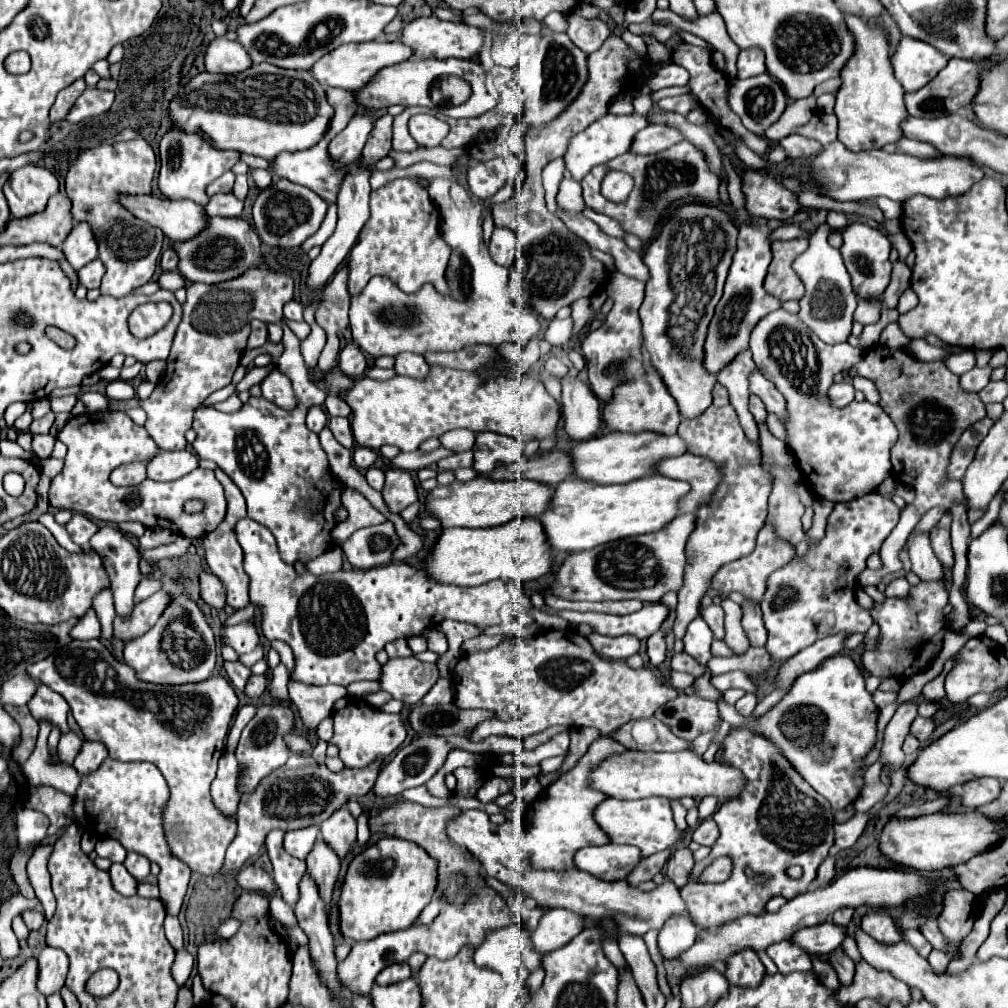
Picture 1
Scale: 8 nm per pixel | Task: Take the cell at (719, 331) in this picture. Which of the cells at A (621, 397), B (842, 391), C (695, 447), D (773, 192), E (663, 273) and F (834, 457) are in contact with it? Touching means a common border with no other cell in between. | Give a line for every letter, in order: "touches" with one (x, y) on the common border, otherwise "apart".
A: apart
B: apart
C: apart
D: touches (760, 216)
E: touches (717, 304)
F: touches (757, 323)

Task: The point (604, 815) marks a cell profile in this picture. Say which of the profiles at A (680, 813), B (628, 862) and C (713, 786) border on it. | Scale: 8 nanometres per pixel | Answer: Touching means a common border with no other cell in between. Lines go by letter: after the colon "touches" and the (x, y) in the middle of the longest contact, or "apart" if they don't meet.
A: touches (673, 819)
B: touches (631, 845)
C: touches (640, 798)

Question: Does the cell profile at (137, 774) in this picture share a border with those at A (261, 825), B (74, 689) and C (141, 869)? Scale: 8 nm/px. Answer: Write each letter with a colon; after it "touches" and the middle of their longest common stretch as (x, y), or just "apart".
A: apart
B: touches (164, 807)
C: touches (140, 854)

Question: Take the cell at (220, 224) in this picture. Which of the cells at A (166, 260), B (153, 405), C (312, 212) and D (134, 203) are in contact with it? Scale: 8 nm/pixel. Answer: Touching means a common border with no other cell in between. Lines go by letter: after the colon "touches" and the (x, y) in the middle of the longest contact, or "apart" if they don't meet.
A: touches (177, 255)
B: touches (228, 279)
C: touches (257, 233)
D: touches (193, 236)

